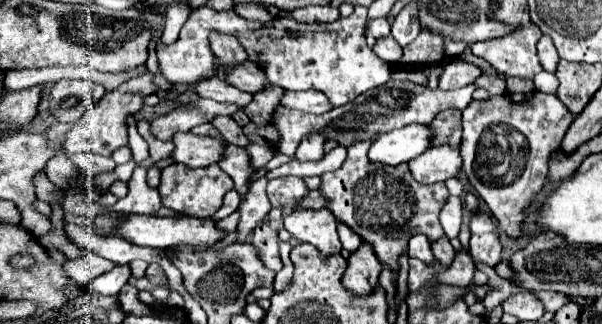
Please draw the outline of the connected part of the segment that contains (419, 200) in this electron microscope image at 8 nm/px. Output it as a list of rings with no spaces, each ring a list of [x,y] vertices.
[[[372,140],[350,146],[346,162],[334,172],[322,174],[320,190],[330,200],[328,208],[334,216],[360,234],[364,242],[370,242],[380,262],[398,270],[398,256],[408,248],[410,236],[426,234],[430,240],[438,240],[444,234],[438,212],[448,198],[448,190],[444,184],[416,182],[406,164],[382,166],[368,162],[366,152],[370,144]]]

